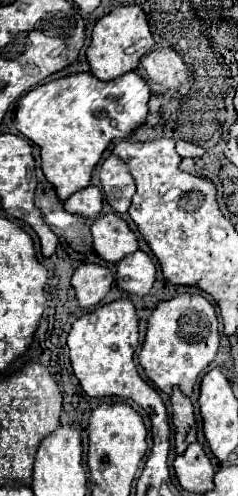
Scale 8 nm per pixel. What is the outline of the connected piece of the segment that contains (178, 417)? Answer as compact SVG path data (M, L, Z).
M173 389L171 407L173 407L171 419L175 425L175 451L177 455L183 455L185 449L195 441L195 433L197 433L193 405L191 399L183 399L183 393L179 389Z

